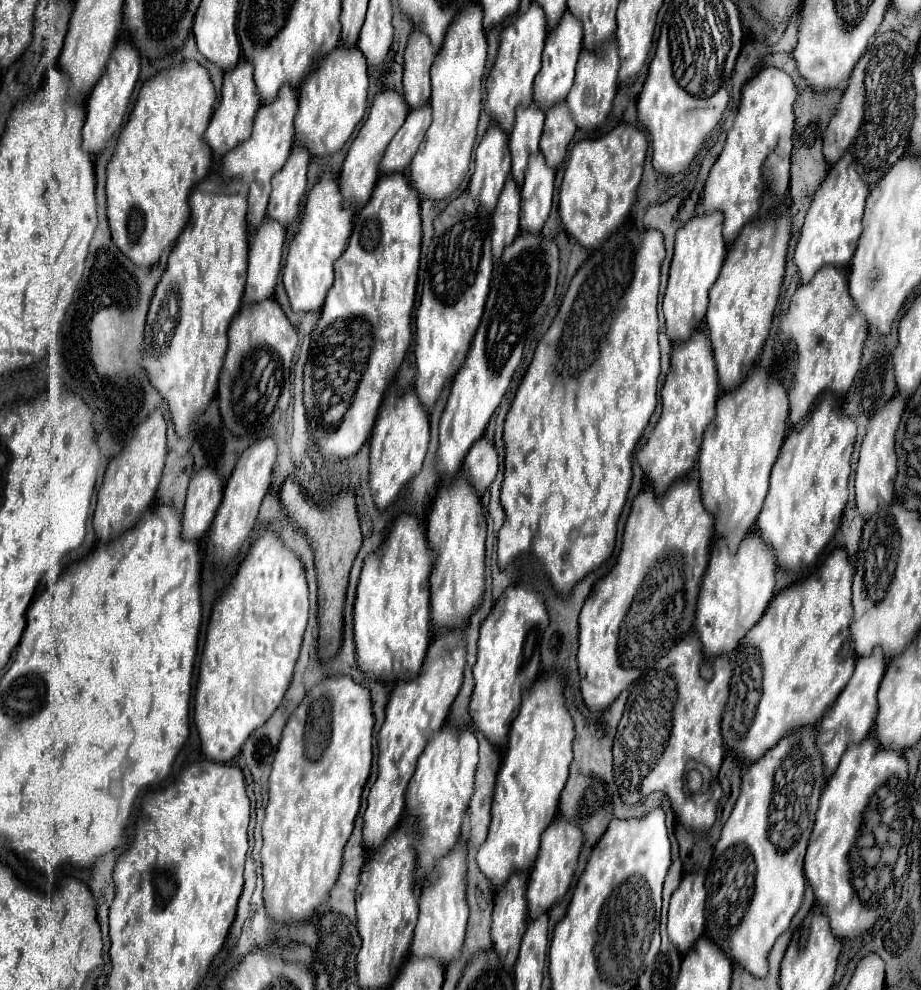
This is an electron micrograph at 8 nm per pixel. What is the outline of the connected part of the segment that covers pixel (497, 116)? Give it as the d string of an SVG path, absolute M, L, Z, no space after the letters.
M531 3L521 19L523 23L511 23L501 31L497 59L485 81L485 109L491 113L493 121L505 129L505 133L511 133L513 129L515 107L533 101L533 79L541 69L541 51L547 37L547 21L537 3Z

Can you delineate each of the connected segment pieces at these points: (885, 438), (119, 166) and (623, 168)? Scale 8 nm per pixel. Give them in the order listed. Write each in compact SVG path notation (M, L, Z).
M895 395L867 423L867 433L861 443L861 453L859 453L859 465L855 471L855 501L863 517L871 517L881 505L889 505L893 501L893 481L897 475L895 431L901 421L903 409L905 409L905 399L901 395Z
M187 61L187 63L177 63L173 67L169 67L167 71L159 71L155 77L151 77L139 91L137 95L137 101L133 105L133 111L117 139L117 145L115 145L115 151L111 155L111 161L107 163L107 185L105 185L105 191L107 191L107 219L109 219L109 229L111 229L111 239L113 243L121 249L121 253L125 257L129 257L135 265L139 267L151 267L159 261L161 253L165 247L173 245L175 239L179 237L179 233L183 231L187 219L189 219L189 205L187 205L187 195L189 195L189 189L197 183L201 183L209 171L209 165L211 165L211 149L207 147L207 143L203 141L203 133L209 125L209 119L213 115L213 107L215 107L215 91L213 91L213 83L209 79L209 73L203 65L195 63L195 61Z
M619 123L599 141L579 141L567 157L559 189L559 217L565 231L585 249L599 247L629 215L641 181L647 155L647 137L629 123Z

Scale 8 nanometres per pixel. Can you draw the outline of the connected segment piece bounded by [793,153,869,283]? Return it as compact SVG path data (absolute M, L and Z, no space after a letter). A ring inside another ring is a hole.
M845 153L831 169L827 179L821 183L817 189L813 203L807 211L801 237L797 241L795 249L795 265L801 275L801 283L811 281L811 277L825 265L835 265L835 267L847 267L851 263L851 257L857 249L857 241L861 237L861 217L863 217L863 207L867 199L869 187L859 179L853 167L853 157L851 153Z

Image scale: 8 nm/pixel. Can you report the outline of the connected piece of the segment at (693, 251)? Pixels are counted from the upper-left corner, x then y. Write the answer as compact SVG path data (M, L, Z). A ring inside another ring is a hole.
M715 211L715 213L689 219L677 231L675 253L673 253L671 271L669 271L669 283L667 283L667 291L663 297L663 315L667 323L667 335L671 337L673 343L685 341L691 335L691 331L699 325L699 321L705 317L709 289L715 283L721 271L725 253L727 253L721 227L723 227L723 213Z

